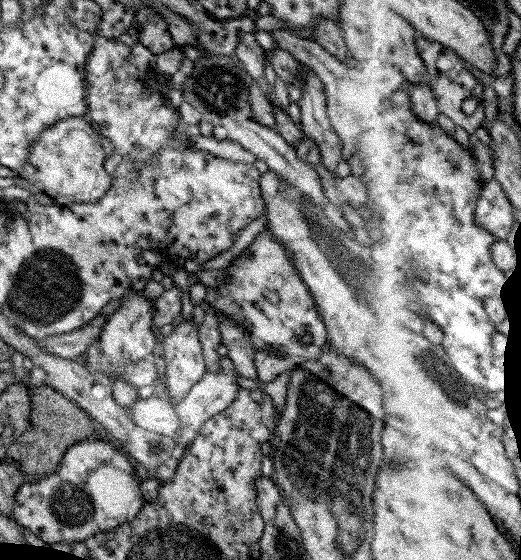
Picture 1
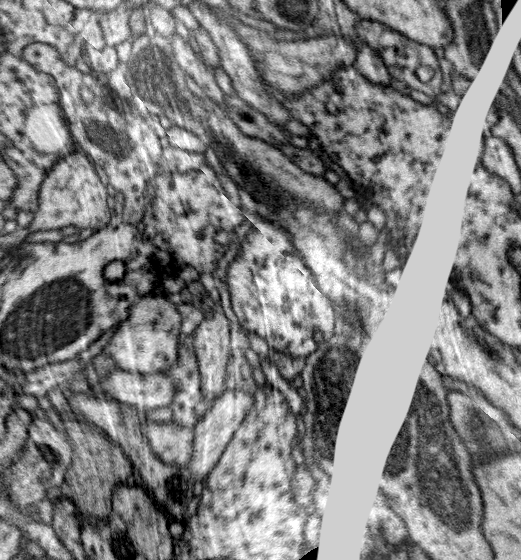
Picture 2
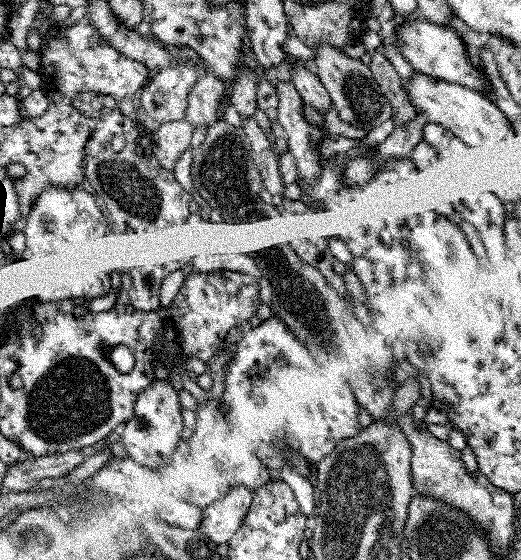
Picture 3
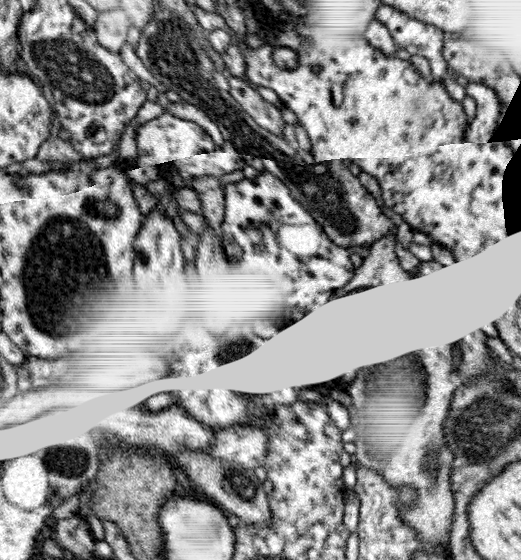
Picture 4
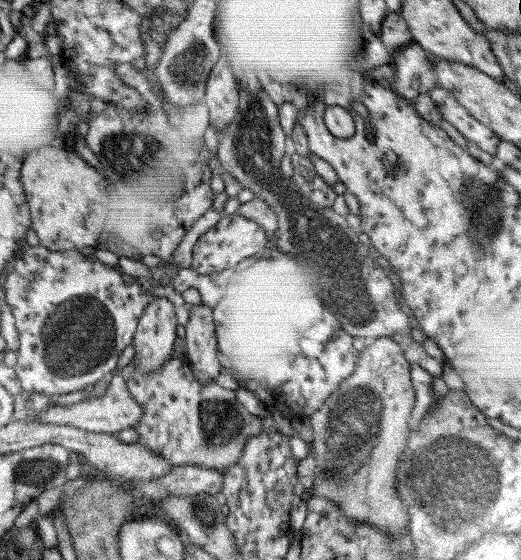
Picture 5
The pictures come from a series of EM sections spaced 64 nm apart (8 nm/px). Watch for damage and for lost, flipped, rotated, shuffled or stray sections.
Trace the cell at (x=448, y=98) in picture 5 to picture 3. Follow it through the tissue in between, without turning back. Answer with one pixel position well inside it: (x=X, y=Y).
(x=482, y=208)

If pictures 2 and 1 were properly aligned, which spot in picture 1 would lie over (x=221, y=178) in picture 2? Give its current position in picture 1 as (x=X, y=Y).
(x=261, y=192)

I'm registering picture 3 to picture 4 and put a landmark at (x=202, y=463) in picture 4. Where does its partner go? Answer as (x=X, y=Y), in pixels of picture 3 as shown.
(x=173, y=537)

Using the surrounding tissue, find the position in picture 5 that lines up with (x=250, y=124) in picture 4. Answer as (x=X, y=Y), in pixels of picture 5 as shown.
(x=308, y=206)

